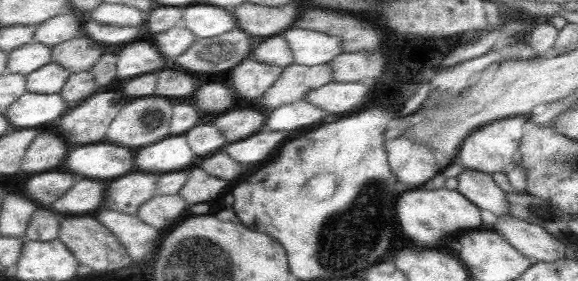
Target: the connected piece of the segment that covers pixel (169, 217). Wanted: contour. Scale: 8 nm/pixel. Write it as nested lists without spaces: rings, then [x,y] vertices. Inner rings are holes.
[[[156,193],[139,206],[135,216],[145,225],[153,226],[153,229],[163,229],[167,225],[177,223],[181,215],[185,213],[185,209],[187,209],[187,203],[179,197],[179,194],[159,195]]]

